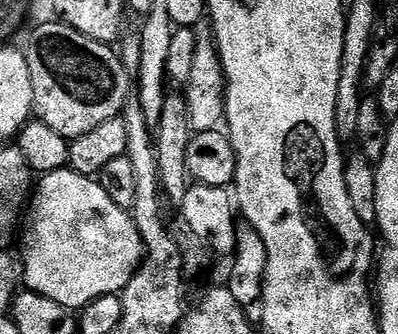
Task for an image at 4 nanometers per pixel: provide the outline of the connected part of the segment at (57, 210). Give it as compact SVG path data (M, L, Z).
M65 166L39 177L26 216L22 224L24 249L18 255L23 287L58 302L66 309L82 310L102 296L115 296L123 292L144 258L144 243L132 222L129 209L114 206L110 194L102 190L99 179L73 172L71 167Z

